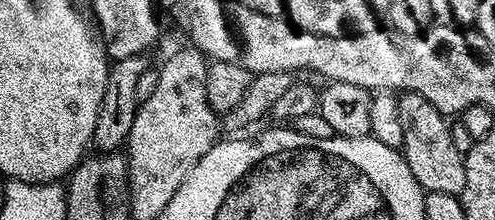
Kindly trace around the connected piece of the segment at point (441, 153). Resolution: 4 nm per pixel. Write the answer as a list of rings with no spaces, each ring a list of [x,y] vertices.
[[[404,92],[399,97],[398,114],[401,115],[401,152],[424,192],[462,196],[465,187],[463,157],[453,145],[452,133],[444,114],[437,111],[423,96]]]

